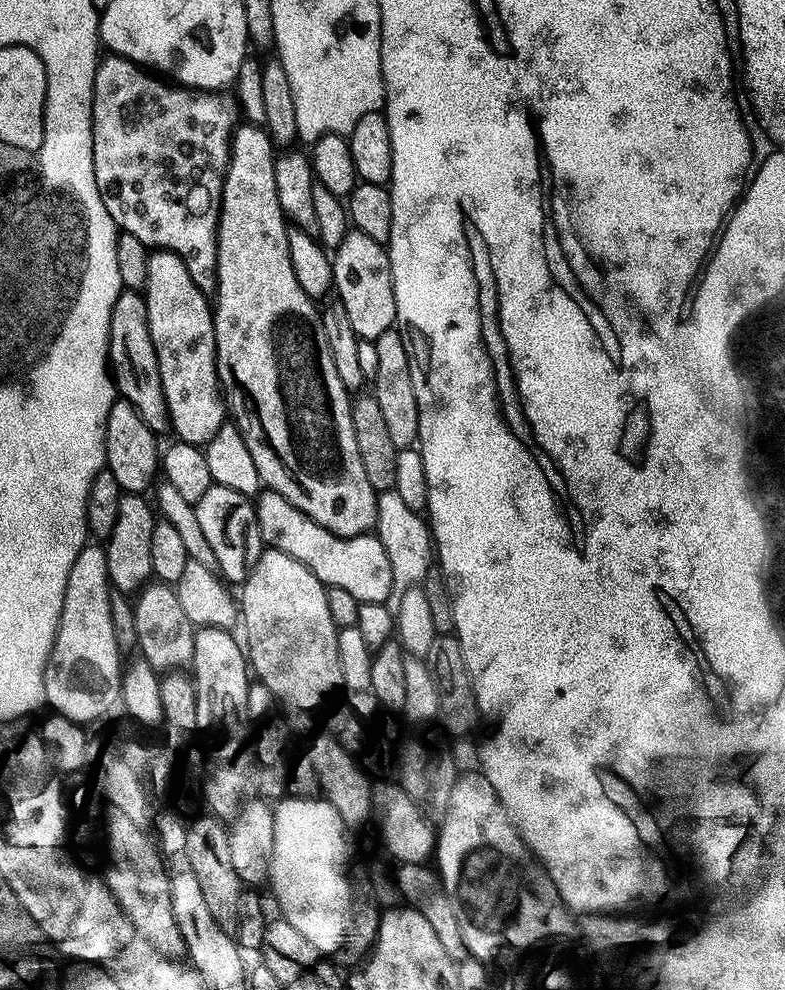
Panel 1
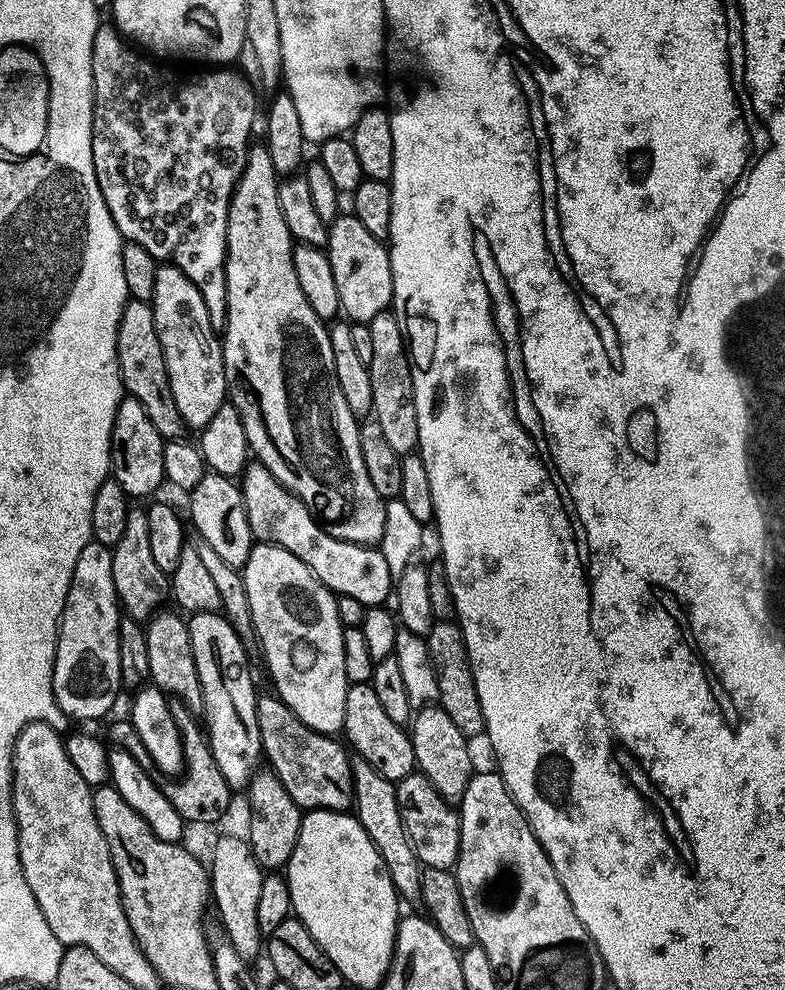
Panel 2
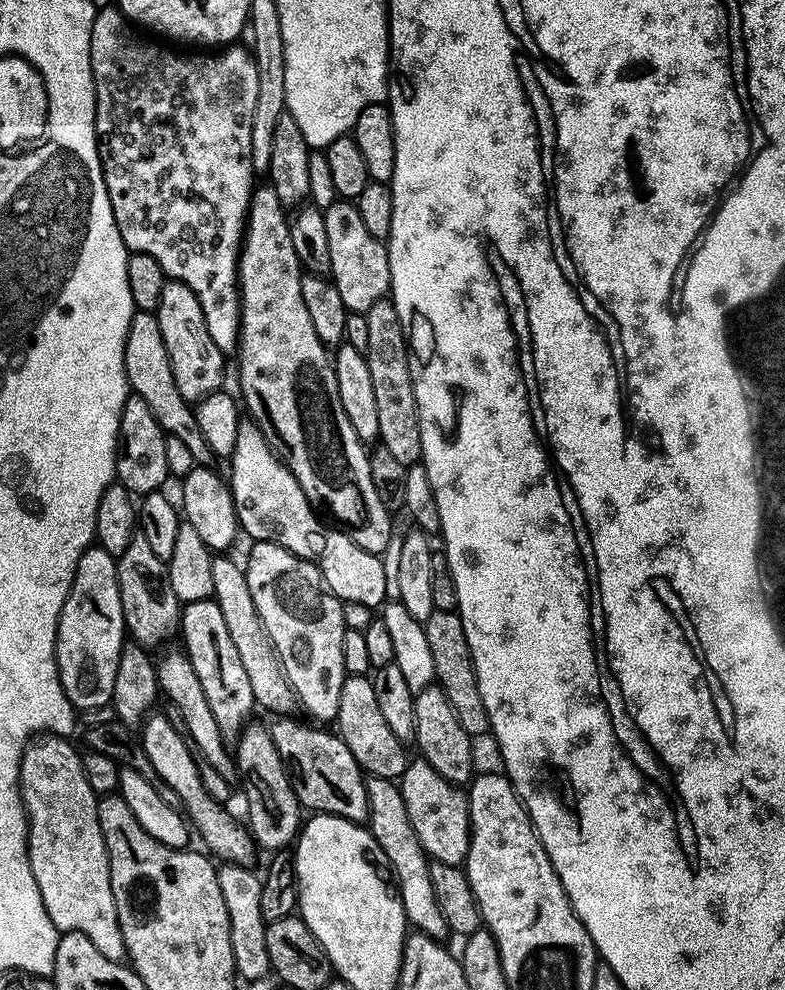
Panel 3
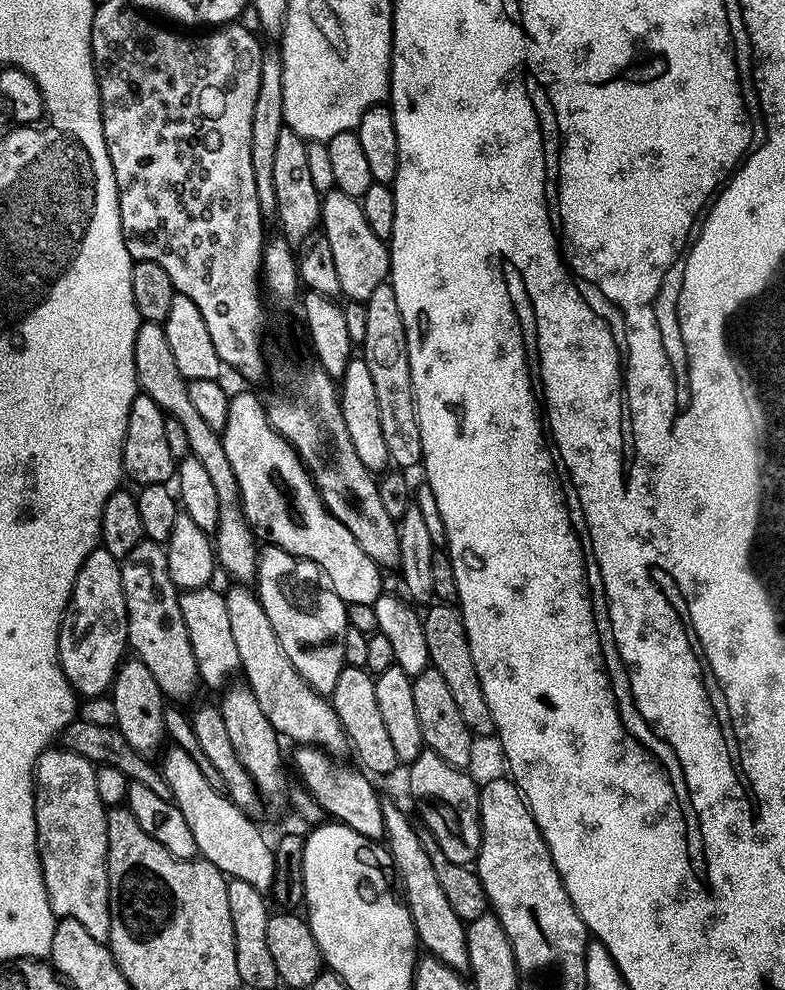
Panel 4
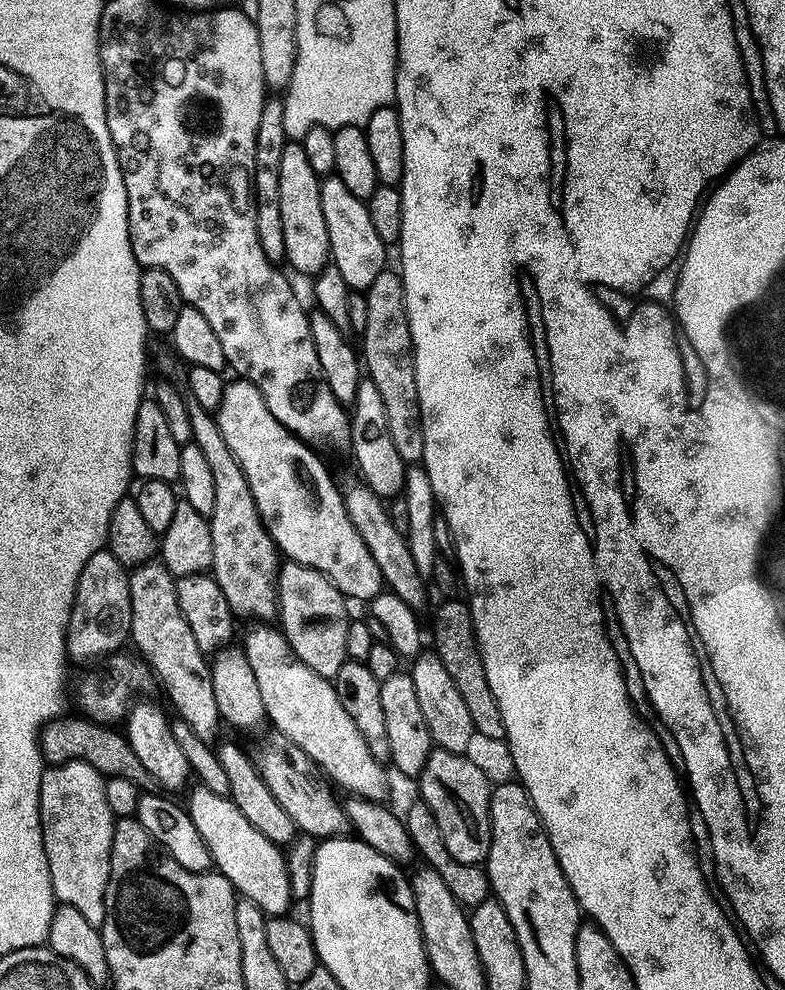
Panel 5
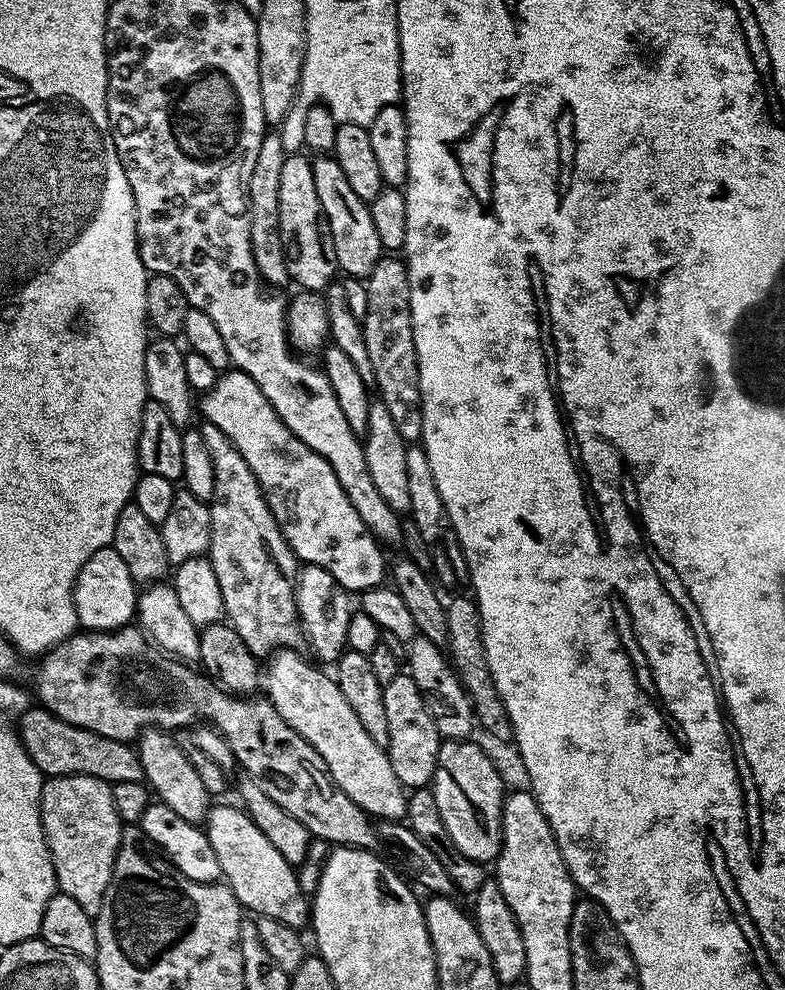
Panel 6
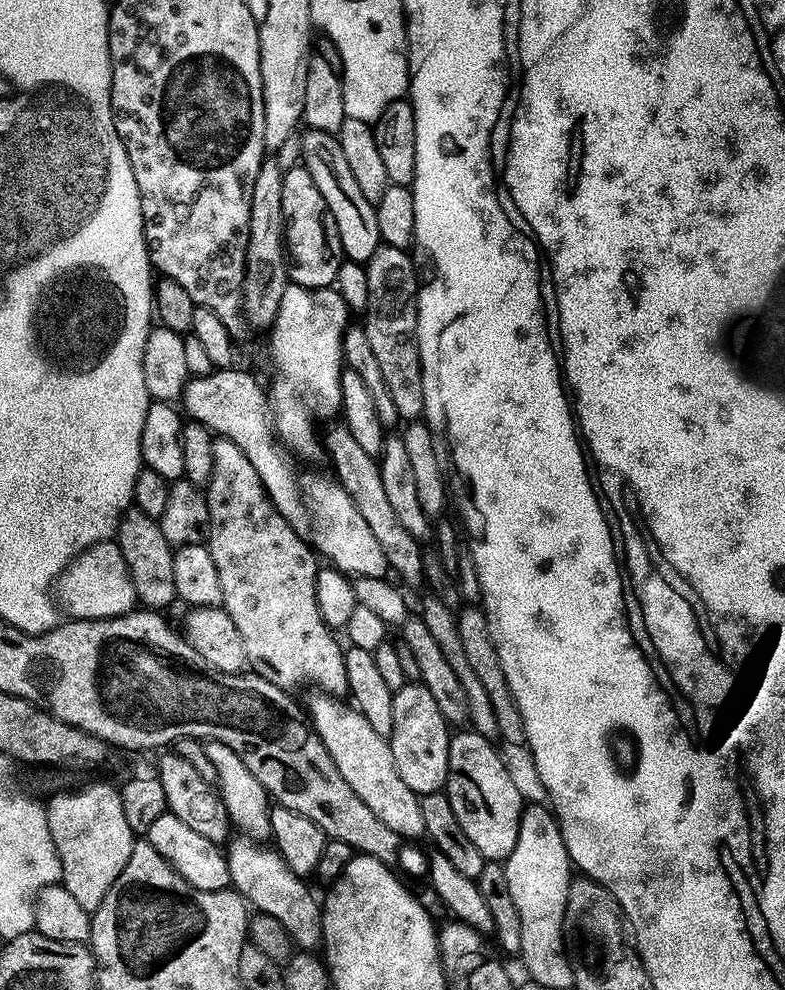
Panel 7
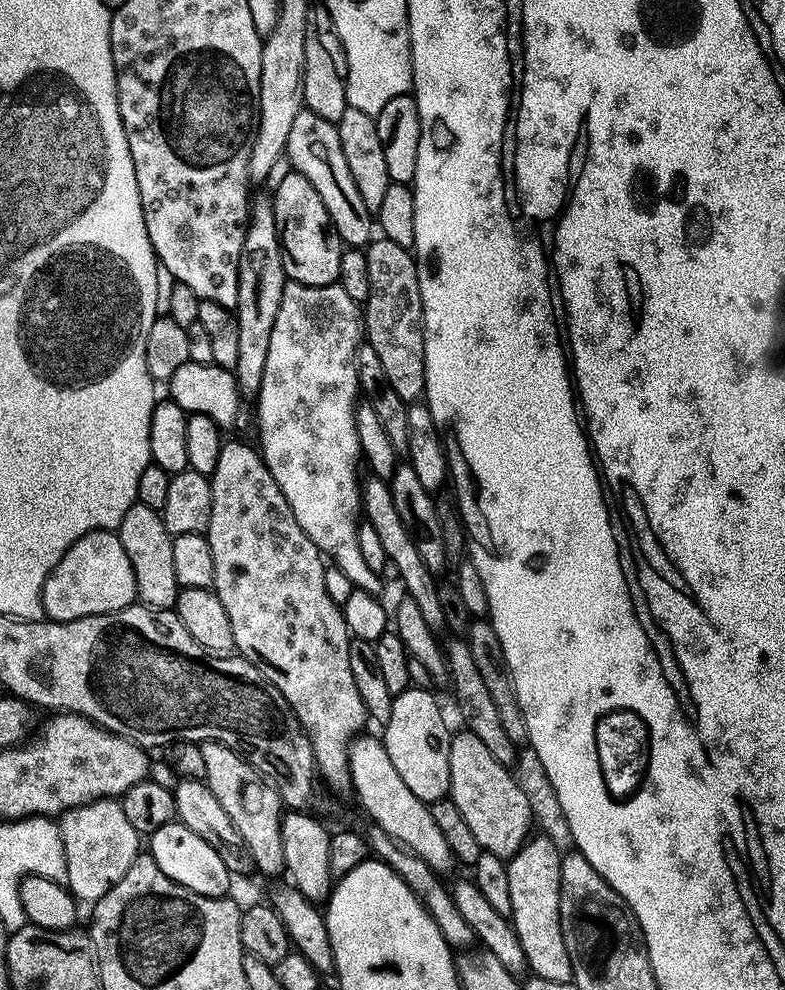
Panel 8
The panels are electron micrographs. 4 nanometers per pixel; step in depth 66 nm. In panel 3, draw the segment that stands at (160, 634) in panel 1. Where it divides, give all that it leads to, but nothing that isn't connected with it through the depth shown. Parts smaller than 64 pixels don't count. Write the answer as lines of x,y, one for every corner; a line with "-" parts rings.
177,650
169,656
159,657
156,660
156,680
160,683
161,693
165,697
168,695
167,703
176,708
178,714
182,714
183,731
194,745
199,759
222,774
222,778
229,782
235,781
238,769
233,753
230,751
229,741
222,734
222,730
218,730
218,722
214,722
214,710
210,710
210,702
206,702
202,682
198,682
198,674
194,674
194,666
190,662
188,653

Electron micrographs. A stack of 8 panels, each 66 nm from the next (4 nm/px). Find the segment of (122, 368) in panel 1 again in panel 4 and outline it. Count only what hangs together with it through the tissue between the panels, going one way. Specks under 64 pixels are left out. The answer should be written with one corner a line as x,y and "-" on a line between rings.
141,323
134,338
134,370
139,391
154,398
154,402
158,402
165,417
178,421
182,430
186,430
186,439
190,442
190,455
198,458
198,462
202,462
210,483
214,485
214,490
218,494
220,521
214,533
214,547
219,567
223,571
225,568
233,576
231,578
233,581
245,586
251,585
256,579
258,541
253,536
252,528
240,506
238,478
234,478
234,470
230,470
230,458
226,458
221,433
210,430
210,425
198,415
198,409
190,398
188,381
174,362
174,354
170,351
170,342
166,338
163,324

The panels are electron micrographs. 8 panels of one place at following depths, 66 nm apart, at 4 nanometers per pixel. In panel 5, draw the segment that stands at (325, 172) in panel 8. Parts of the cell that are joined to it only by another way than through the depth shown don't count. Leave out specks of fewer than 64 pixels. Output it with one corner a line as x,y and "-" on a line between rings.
334,174
325,175
320,182
322,194
322,214
326,217
326,234
330,234
330,262
338,266
338,274
346,278
346,286
349,290
367,290
378,278
378,274
385,271
384,252
386,246
382,238
378,238
378,230
374,230
374,222
370,222
370,210
365,201
354,198
350,190

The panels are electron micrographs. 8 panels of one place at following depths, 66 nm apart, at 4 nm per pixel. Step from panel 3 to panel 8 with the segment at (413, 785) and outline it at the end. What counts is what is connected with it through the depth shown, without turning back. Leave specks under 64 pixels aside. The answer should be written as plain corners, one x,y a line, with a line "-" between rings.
460,730
460,733
457,731
453,735
450,742
450,786
448,790
454,806
458,806
458,814
466,818
466,826
470,826
474,838
478,838
483,851
501,858
511,858
524,847
534,828
530,804
519,788
516,776
505,765
500,764
498,758
490,754
490,750
486,750
486,745
478,739
478,734

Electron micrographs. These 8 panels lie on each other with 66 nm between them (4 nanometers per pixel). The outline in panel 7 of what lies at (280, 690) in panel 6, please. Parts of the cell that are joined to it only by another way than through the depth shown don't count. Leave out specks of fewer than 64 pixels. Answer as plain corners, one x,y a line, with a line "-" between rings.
312,694
308,700
310,727
319,736
330,754
332,764
342,774
342,778
394,830
401,838
424,836
424,823
420,810
420,796
402,782
402,774
394,766
394,754
389,737
377,734
366,722
366,718
355,707
349,706
343,699
327,694

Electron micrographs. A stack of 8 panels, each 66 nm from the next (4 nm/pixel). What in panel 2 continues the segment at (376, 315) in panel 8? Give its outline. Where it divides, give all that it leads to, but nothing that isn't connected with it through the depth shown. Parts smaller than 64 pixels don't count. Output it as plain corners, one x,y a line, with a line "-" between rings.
391,311
383,312
369,324
373,353
368,365
370,386
374,389
371,415
382,426
384,437
400,457
415,453
418,442
418,410
414,410
414,386
412,385
412,361
408,355
406,333

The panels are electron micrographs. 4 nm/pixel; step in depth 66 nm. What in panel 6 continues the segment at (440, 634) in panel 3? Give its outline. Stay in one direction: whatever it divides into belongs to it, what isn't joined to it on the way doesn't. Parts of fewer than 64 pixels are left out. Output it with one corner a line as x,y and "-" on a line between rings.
471,595
456,596
446,604
446,630
448,631
447,655
452,662
452,669
462,682
462,686
472,699
472,710
476,713
476,722
481,729
495,737
512,740
512,723
506,714
506,706
494,686
490,666
486,662
486,650
482,642
482,622
480,611

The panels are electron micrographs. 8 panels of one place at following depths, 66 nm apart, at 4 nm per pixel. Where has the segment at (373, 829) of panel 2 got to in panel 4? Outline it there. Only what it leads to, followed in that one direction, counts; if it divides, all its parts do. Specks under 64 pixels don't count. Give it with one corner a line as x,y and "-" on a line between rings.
386,802
380,804
380,818
382,836
386,841
388,853
392,856
392,867
398,877
398,888
402,893
404,905
408,907
410,918
414,922
419,947
427,955
433,956
435,960
441,960
452,969
467,969
465,921
460,920
454,914
454,908
450,906
450,902
446,902
446,894
438,883
438,876
428,857
425,841
420,841
420,836
416,833
417,825
415,823
412,825
408,821
407,814
398,805
386,804

